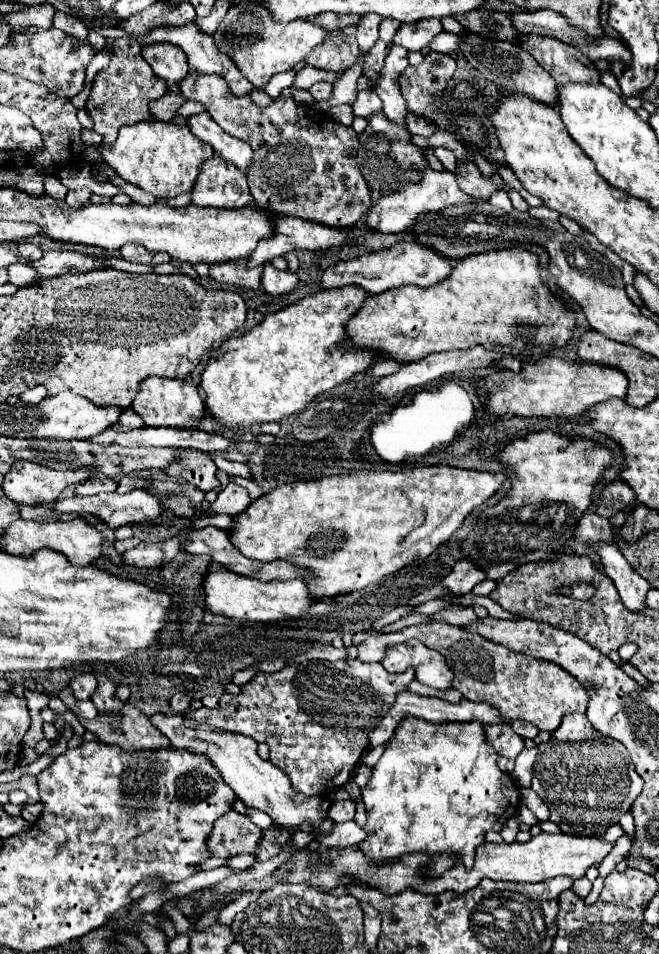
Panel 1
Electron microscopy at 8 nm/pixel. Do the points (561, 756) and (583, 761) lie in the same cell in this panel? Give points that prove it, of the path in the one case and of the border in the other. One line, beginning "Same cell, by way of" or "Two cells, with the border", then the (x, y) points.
Same cell, by way of (572, 759)

